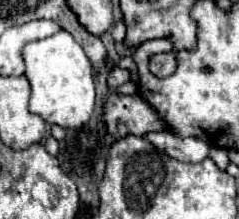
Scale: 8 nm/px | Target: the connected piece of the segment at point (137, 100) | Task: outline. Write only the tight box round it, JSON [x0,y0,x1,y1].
[104,94,166,140]

